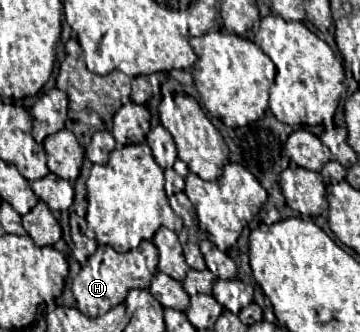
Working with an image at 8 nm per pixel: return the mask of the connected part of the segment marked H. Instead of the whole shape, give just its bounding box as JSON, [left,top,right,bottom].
[73,242,157,316]

